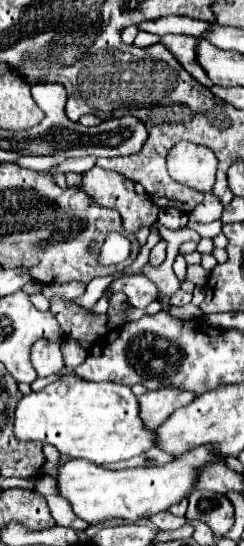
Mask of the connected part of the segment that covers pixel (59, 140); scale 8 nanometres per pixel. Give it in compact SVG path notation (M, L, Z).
M35 84L31 86L31 94L35 98L35 102L39 102L39 108L45 112L45 118L23 132L21 138L21 152L23 156L57 156L61 160L67 158L79 158L79 156L129 156L129 154L137 154L137 150L141 150L141 146L145 144L147 138L147 128L139 118L133 116L123 116L123 118L113 118L113 120L105 120L99 126L87 128L79 122L69 122L67 114L65 114L65 102L67 102L67 94L65 88L61 84Z

